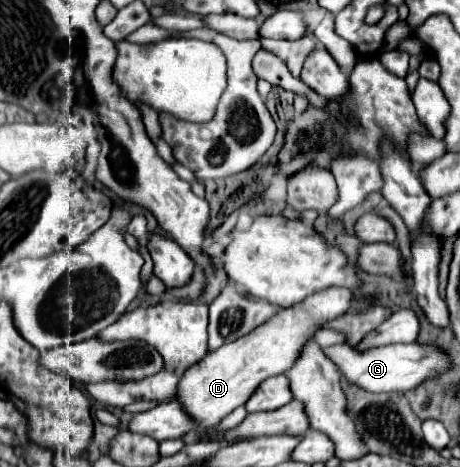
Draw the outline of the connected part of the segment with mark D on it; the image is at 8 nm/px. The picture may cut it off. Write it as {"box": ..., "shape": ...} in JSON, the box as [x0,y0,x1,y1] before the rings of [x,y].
{"box":[177,287,349,431],"shape":[[[331,287],[327,291],[319,291],[297,307],[279,311],[273,319],[259,325],[249,335],[215,351],[209,351],[199,363],[183,373],[177,385],[177,401],[181,403],[183,411],[193,419],[195,427],[203,431],[217,427],[233,409],[247,403],[263,379],[281,375],[291,369],[303,343],[321,327],[321,323],[327,323],[345,313],[349,309],[349,303],[349,289]]]}

